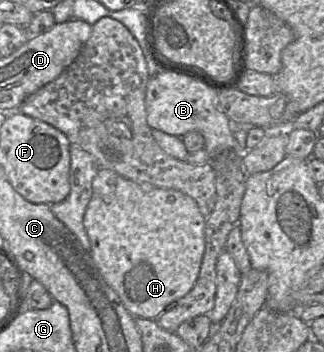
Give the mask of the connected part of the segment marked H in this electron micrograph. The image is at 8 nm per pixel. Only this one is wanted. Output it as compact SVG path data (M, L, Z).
M99 169L92 182L92 197L83 224L88 234L90 255L100 275L134 316L157 319L194 286L205 250L205 222L196 201L174 189L143 187L109 169Z

